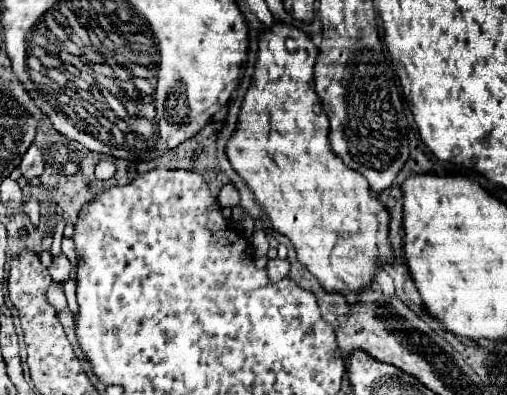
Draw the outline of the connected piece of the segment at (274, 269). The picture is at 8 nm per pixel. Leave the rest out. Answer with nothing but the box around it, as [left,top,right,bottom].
[267,259,291,283]

